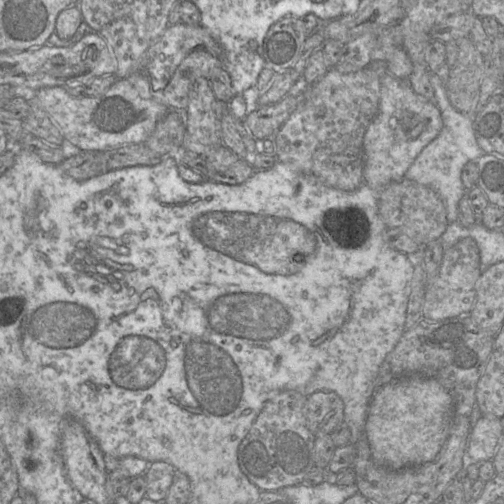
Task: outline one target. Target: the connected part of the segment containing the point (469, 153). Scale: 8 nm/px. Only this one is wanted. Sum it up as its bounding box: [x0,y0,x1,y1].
[405,73,486,224]

